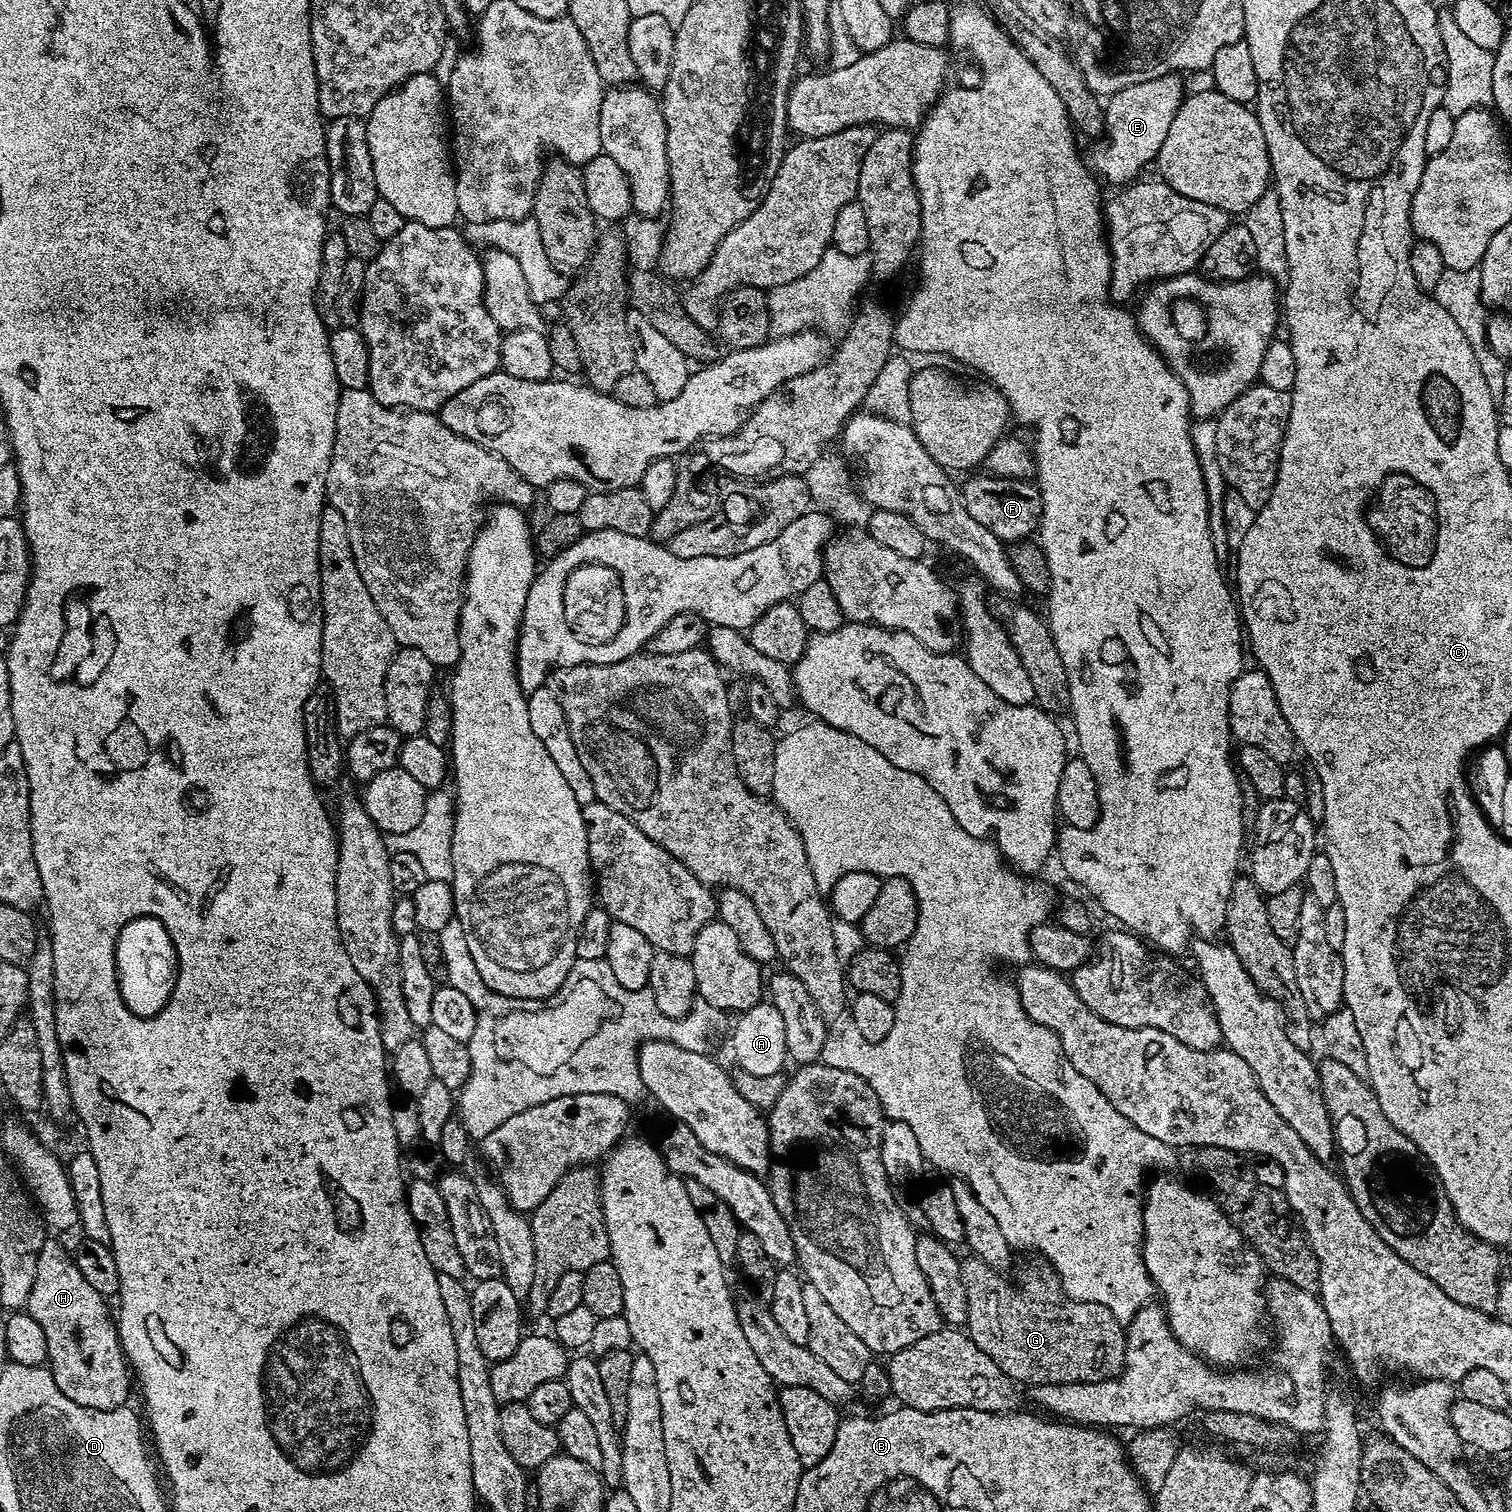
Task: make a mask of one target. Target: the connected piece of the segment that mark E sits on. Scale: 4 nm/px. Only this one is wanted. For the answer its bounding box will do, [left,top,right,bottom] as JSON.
[1090,74,1186,186]

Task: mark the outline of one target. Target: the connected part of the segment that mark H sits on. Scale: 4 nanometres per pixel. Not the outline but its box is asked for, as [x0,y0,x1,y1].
[26,1238,130,1410]

